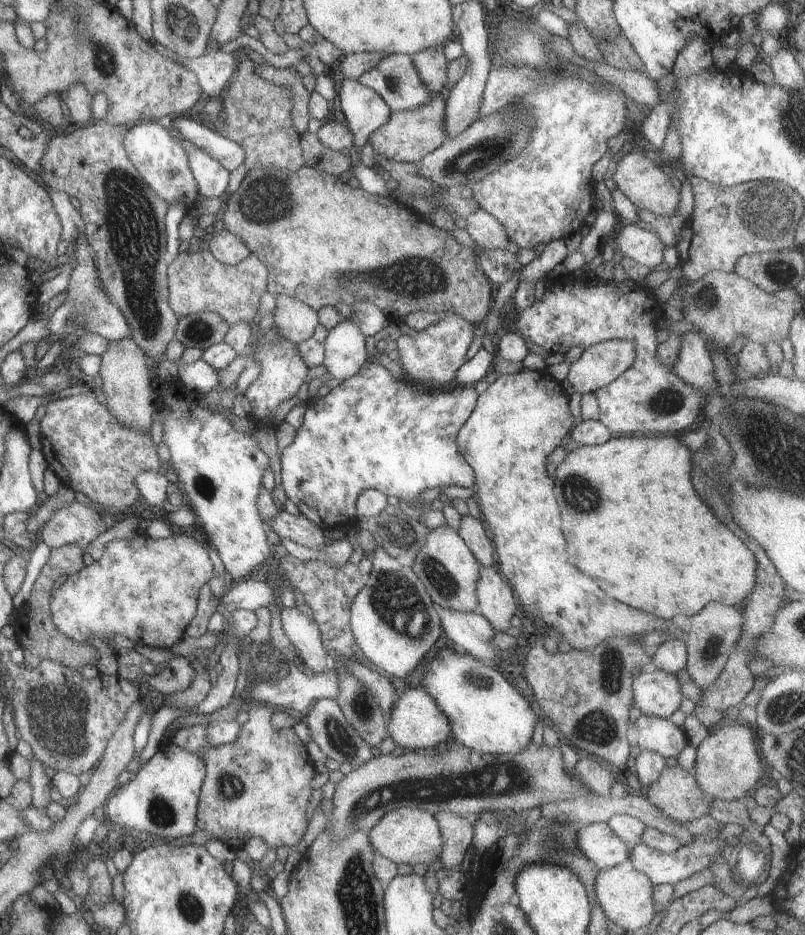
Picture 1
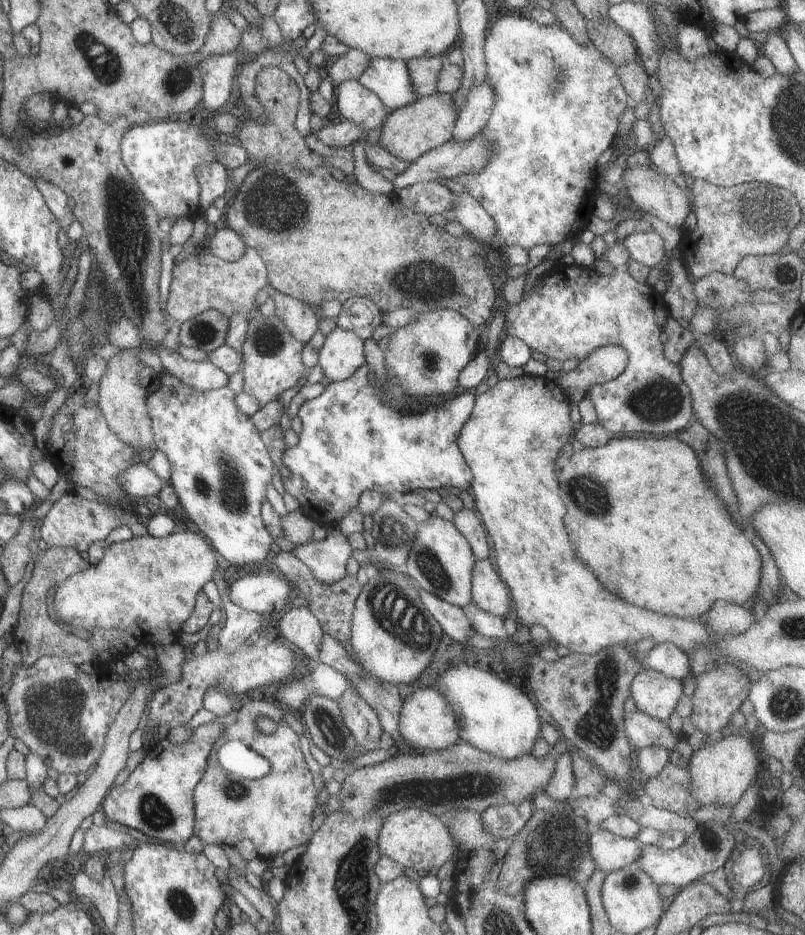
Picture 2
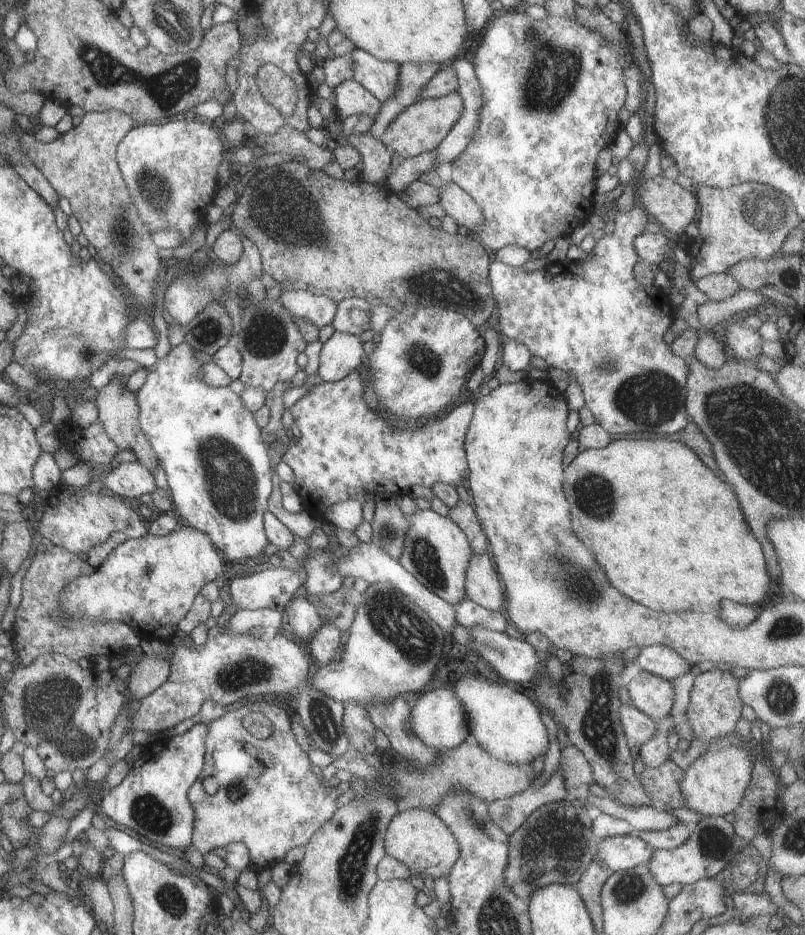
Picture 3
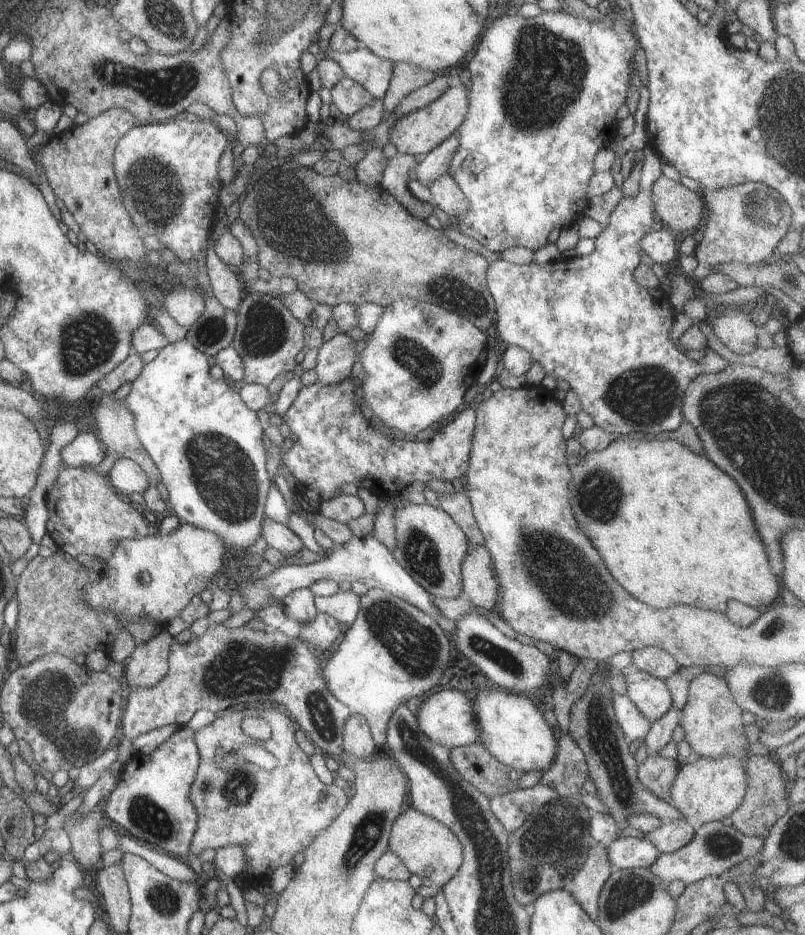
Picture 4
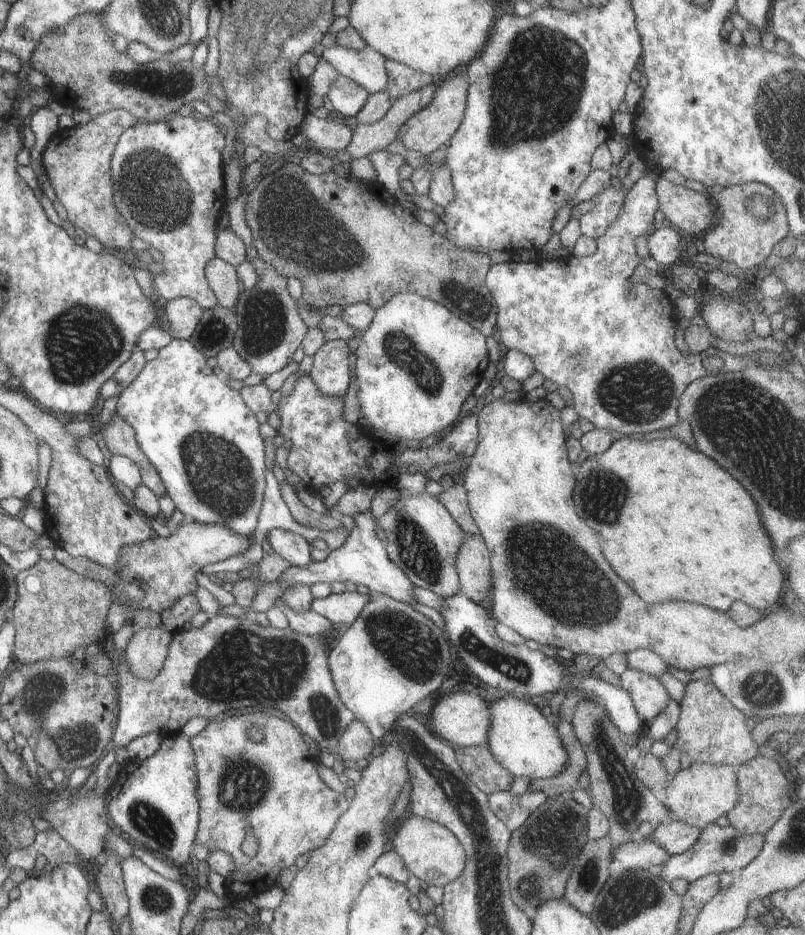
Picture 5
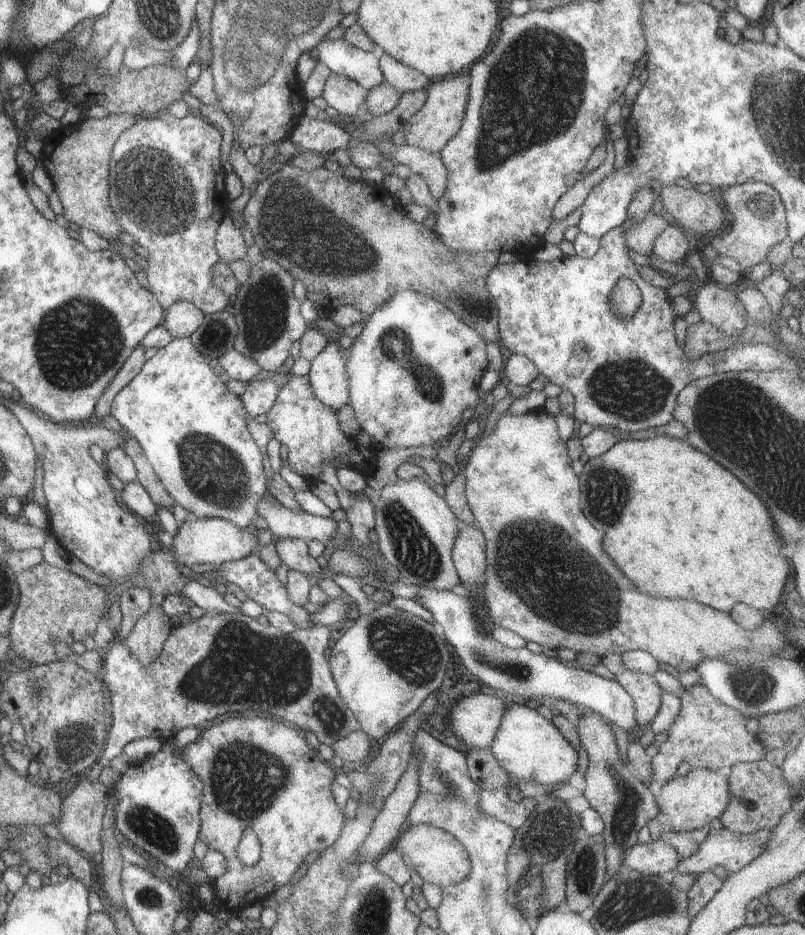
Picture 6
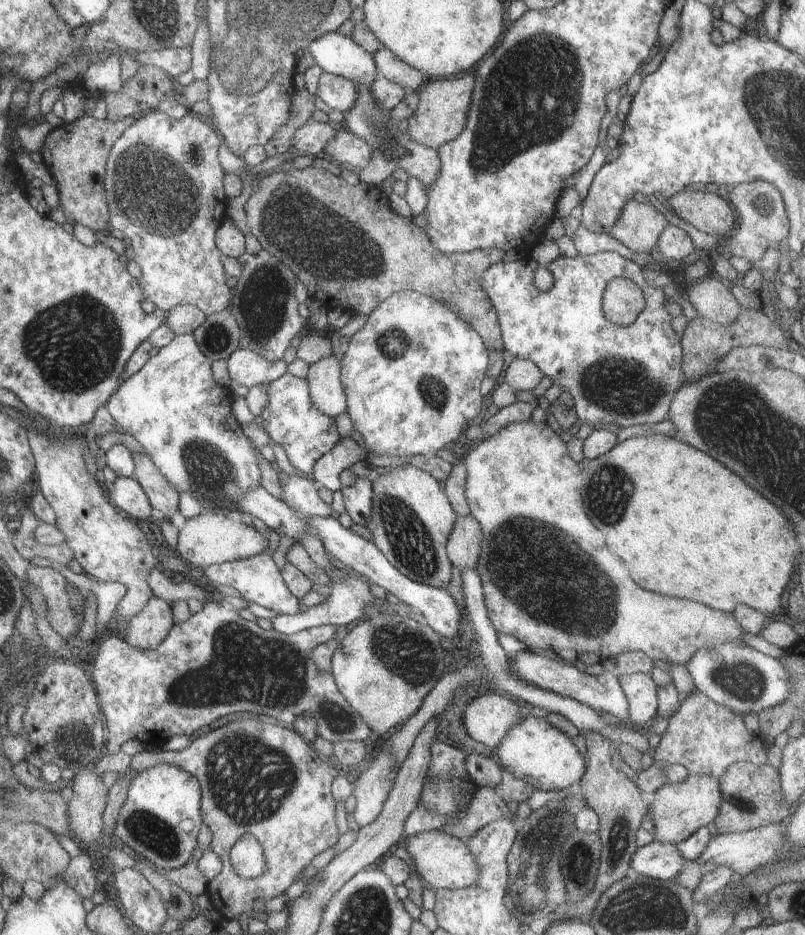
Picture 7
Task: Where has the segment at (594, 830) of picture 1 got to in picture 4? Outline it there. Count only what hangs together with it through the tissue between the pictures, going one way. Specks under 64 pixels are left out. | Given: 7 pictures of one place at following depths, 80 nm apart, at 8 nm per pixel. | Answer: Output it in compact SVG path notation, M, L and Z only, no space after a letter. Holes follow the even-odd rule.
M637 837L614 839L607 848L607 857L614 869L650 868L661 852L649 840Z

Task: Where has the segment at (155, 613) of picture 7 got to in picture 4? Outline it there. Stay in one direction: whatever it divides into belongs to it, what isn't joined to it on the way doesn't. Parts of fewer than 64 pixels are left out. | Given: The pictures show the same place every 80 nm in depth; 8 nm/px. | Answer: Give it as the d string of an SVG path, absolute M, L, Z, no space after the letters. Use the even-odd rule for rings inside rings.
M166 630L136 647L125 664L123 681L132 689L155 687L169 669L169 650L173 636Z

